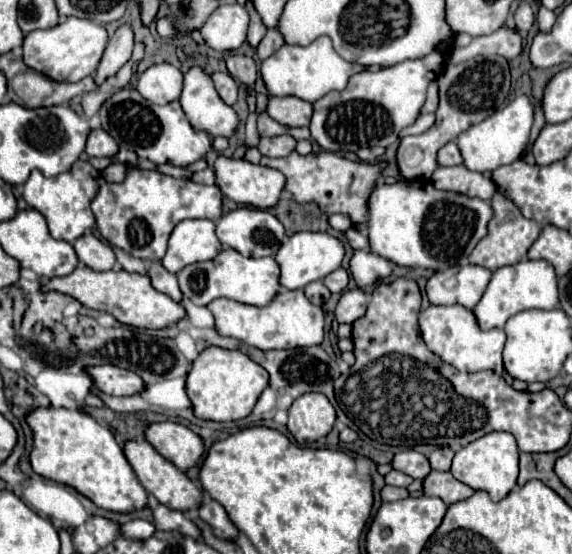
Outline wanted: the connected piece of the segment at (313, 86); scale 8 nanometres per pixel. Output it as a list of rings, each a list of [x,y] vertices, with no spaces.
[[[319,37],[307,47],[299,45],[283,45],[283,49],[275,51],[267,61],[261,65],[261,75],[265,81],[265,87],[269,95],[295,95],[303,101],[315,103],[321,97],[325,97],[329,91],[343,91],[347,87],[347,81],[351,75],[363,71],[363,65],[349,63],[343,57],[339,57],[333,49],[333,43],[329,37]]]

